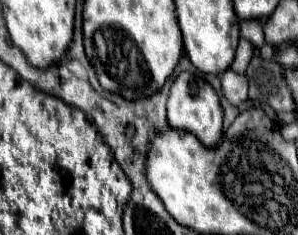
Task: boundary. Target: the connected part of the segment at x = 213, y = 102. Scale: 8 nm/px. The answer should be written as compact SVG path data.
M179 73L171 85L167 101L167 121L171 129L185 129L193 133L205 147L215 147L223 135L223 109L215 89L197 73Z

